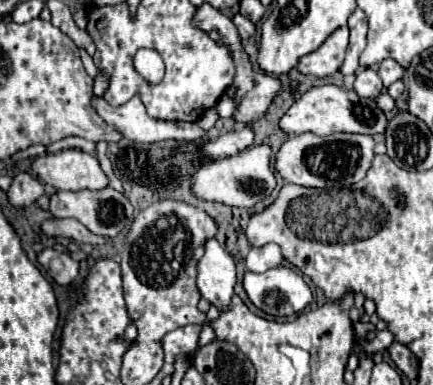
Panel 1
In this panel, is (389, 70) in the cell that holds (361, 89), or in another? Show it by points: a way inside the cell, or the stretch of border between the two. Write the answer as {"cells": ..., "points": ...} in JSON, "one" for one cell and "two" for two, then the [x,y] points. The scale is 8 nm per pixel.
{"cells":"two","points":[[377,68],[379,77],[381,77],[385,89]]}

